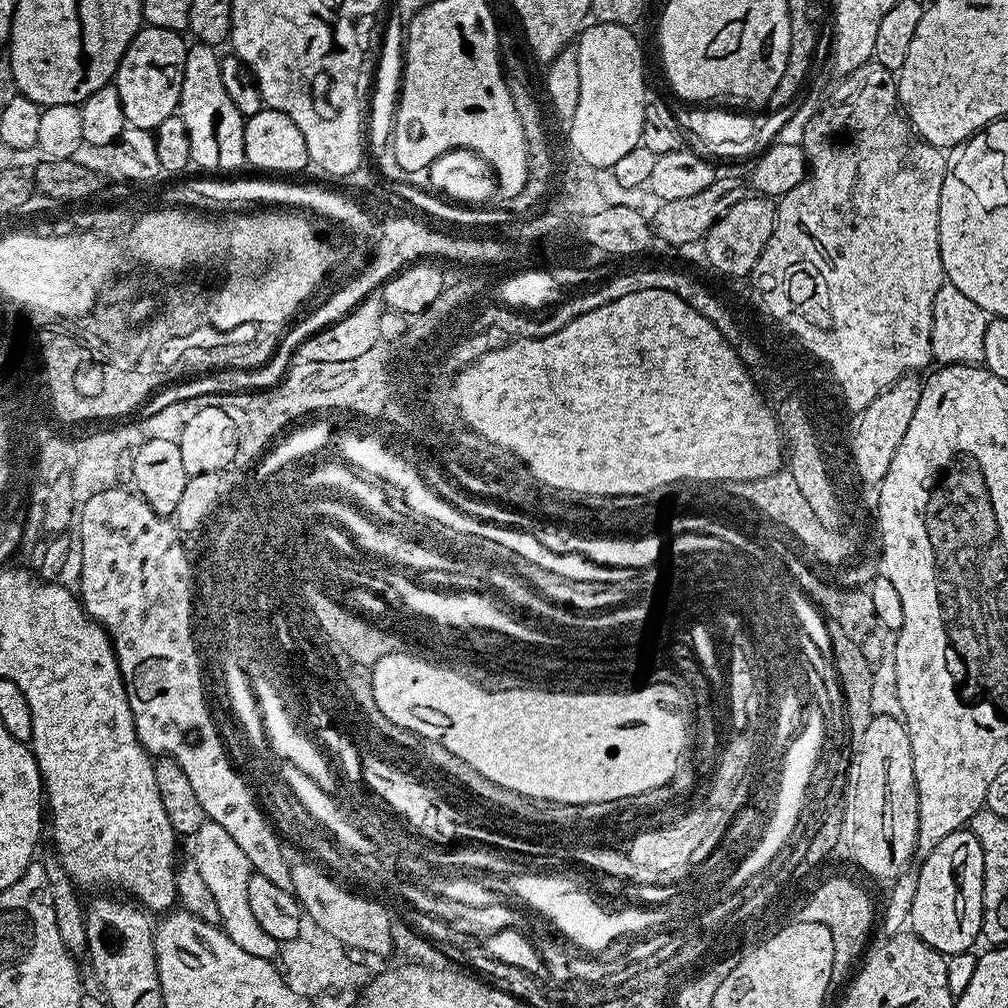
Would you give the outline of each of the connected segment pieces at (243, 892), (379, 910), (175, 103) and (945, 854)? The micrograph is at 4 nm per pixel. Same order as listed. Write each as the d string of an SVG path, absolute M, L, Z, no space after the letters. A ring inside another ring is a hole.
M205 819L202 830L198 830L195 836L191 837L194 863L198 866L198 874L202 874L202 879L206 881L206 886L210 889L210 894L214 894L214 902L218 902L218 914L220 915L219 927L241 950L246 950L246 954L254 954L254 958L266 958L275 961L277 959L281 941L270 938L262 926L258 926L258 921L254 919L254 914L250 911L250 878L254 875L250 862L246 854L242 854L238 842L222 830L214 821Z
M309 863L292 864L292 892L300 901L303 915L338 938L348 950L357 948L358 951L369 952L372 956L392 956L394 920L388 917L387 910L376 900L367 900L364 896L355 896L354 893L347 892L342 885L331 880L332 876L323 867L315 868L315 863Z
M141 27L116 67L114 83L122 98L125 121L133 128L156 129L166 118L177 115L182 94L182 74L189 41L174 30Z
M961 830L942 838L942 842L934 846L932 853L923 857L922 864L925 864L928 869L925 870L924 876L922 872L922 878L918 879L910 928L934 950L945 954L966 952L973 947L972 943L976 939L978 941L981 939L984 927L983 879L960 880L959 874L952 872L959 866L960 856L978 858L981 854L982 846L978 846L978 838L974 838L971 830Z

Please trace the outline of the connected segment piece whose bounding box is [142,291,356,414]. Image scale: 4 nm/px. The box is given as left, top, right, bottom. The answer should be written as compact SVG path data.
M333 291L331 294L328 294L328 297L305 320L297 319L287 329L280 338L280 344L264 363L258 365L256 368L228 368L224 371L213 371L201 375L199 378L189 379L187 382L173 383L171 386L165 387L159 394L153 395L151 399L145 401L142 404L143 410L146 410L144 412L148 414L160 413L164 407L168 407L172 403L177 403L184 399L197 398L199 395L204 394L228 395L231 392L241 393L245 390L254 393L263 392L265 389L274 387L283 379L285 372L293 363L298 346L302 342L306 342L311 333L321 332L329 324L335 322L335 320L341 320L343 316L348 315L352 311L352 300L356 300L356 296L348 296L348 292L344 292L344 296L339 296L337 291Z

